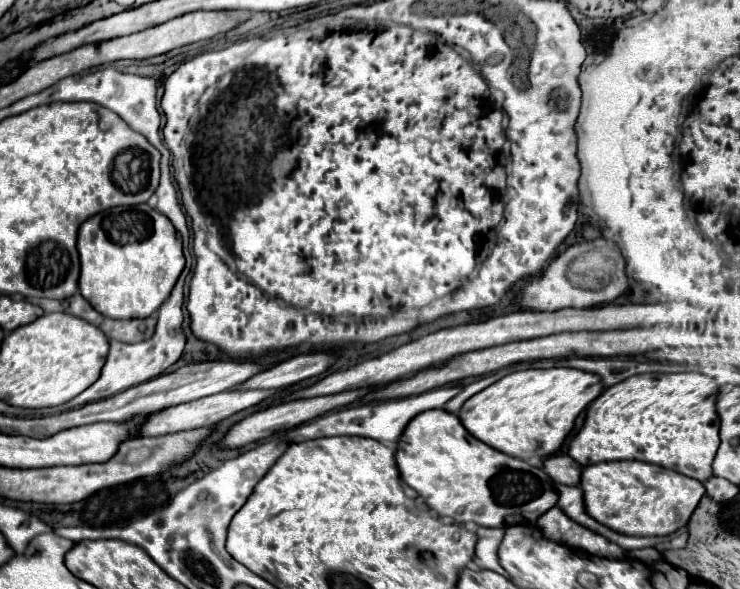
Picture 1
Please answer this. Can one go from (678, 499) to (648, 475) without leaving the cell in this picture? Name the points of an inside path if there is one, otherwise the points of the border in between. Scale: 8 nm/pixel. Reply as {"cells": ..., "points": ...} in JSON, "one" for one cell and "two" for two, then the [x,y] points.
{"cells":"one","points":[[661,482]]}

